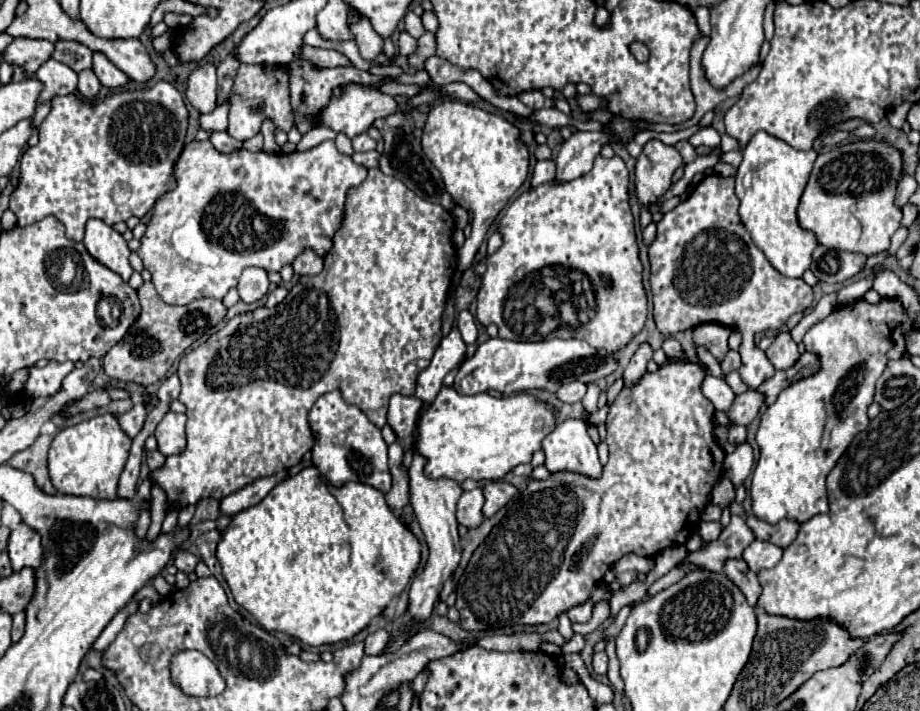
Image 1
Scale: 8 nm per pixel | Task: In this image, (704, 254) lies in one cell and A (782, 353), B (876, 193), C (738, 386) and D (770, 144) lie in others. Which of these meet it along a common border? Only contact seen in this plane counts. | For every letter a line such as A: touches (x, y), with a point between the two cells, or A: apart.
A: touches (769, 360)
B: apart
C: touches (742, 379)
D: touches (752, 239)

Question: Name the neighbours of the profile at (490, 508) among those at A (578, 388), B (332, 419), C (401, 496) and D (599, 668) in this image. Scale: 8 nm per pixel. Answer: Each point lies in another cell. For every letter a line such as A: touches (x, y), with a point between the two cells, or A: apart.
A: apart
B: apart
C: apart
D: apart

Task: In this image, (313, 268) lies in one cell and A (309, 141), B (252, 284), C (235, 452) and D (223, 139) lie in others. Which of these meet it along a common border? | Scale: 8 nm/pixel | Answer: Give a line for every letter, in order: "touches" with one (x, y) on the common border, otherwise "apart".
A: apart
B: apart
C: touches (315, 274)
D: apart

